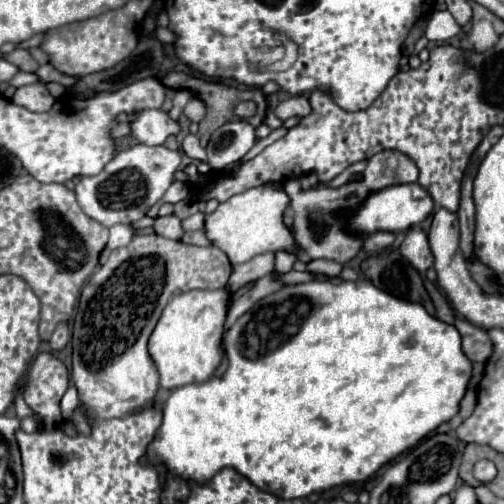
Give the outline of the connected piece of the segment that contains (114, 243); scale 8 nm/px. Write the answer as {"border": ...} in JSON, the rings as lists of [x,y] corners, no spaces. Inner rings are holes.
{"border":[[[118,224],[110,228],[110,240],[108,240],[108,248],[116,250],[120,246],[126,246],[132,238],[134,238],[134,230],[128,224]]]}

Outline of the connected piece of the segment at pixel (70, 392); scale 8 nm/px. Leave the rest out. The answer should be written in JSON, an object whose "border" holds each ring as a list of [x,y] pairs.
{"border":[[[74,386],[68,387],[61,400],[61,404],[63,408],[63,417],[65,420],[69,420],[78,404],[80,404],[78,392]]]}

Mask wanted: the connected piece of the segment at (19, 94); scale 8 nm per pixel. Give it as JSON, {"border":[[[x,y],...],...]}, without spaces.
{"border":[[[28,84],[28,86],[20,86],[14,92],[12,102],[30,112],[48,112],[56,102],[56,98],[48,92],[44,84]]]}

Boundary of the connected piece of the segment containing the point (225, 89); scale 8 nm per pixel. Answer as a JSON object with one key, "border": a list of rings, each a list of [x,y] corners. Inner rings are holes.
{"border":[[[168,72],[168,74],[164,74],[162,78],[160,78],[160,82],[166,86],[166,88],[186,88],[186,90],[190,90],[198,100],[202,100],[204,102],[204,106],[206,106],[206,116],[204,116],[204,120],[200,120],[200,128],[198,128],[198,138],[200,138],[200,144],[202,146],[206,146],[208,144],[208,140],[210,140],[210,136],[212,136],[212,132],[216,130],[216,128],[220,128],[222,124],[226,124],[226,122],[230,122],[230,120],[234,120],[234,106],[238,104],[238,102],[242,102],[242,100],[252,100],[252,102],[256,102],[256,114],[252,116],[252,118],[248,118],[248,122],[252,124],[252,126],[258,126],[262,120],[264,120],[264,112],[266,112],[266,98],[264,98],[264,94],[258,90],[258,88],[248,88],[248,90],[238,90],[238,88],[232,88],[232,86],[228,86],[228,84],[220,84],[220,82],[206,82],[206,80],[200,80],[200,78],[190,78],[188,74],[182,74],[182,72]]]}

